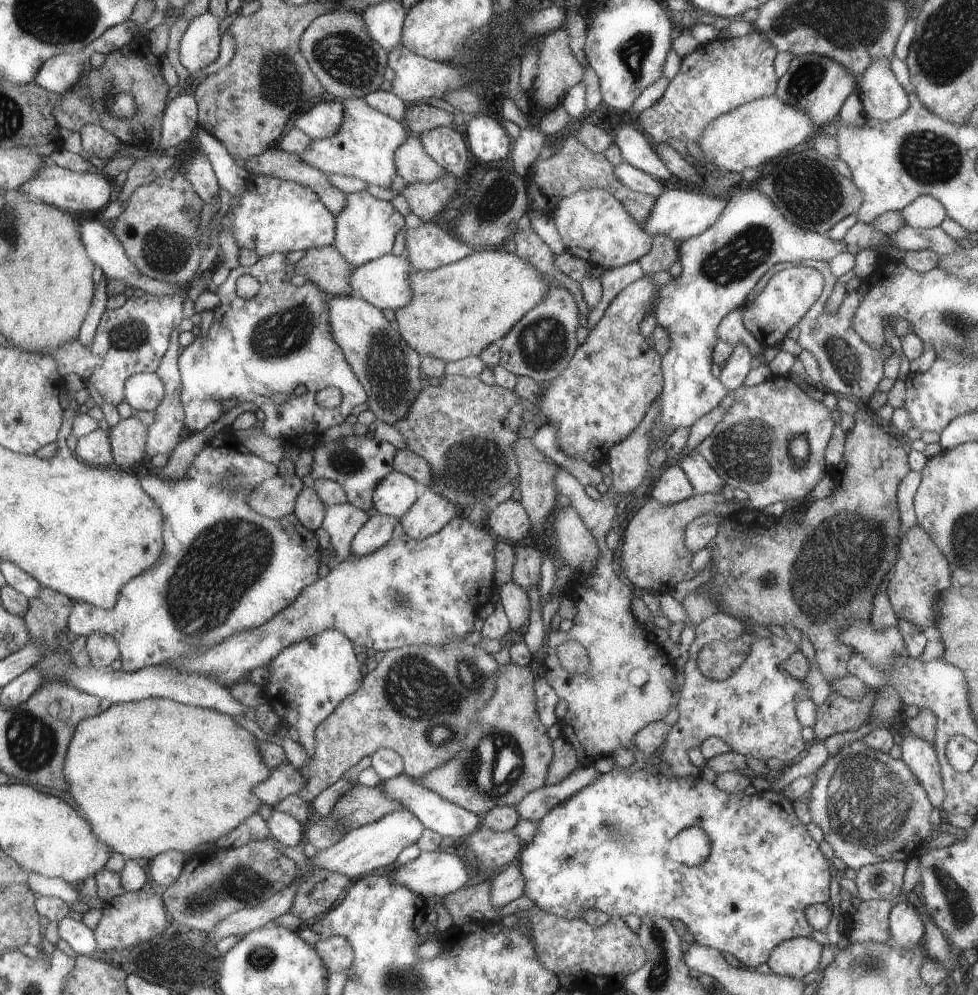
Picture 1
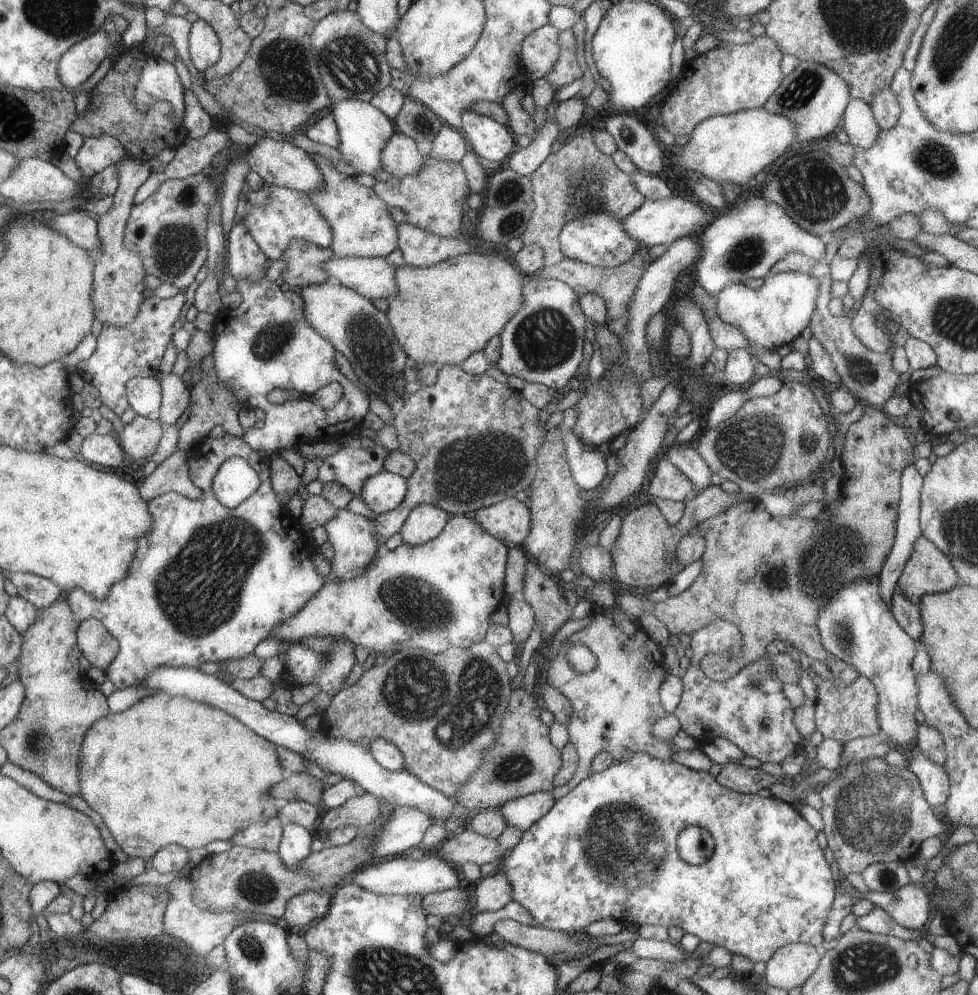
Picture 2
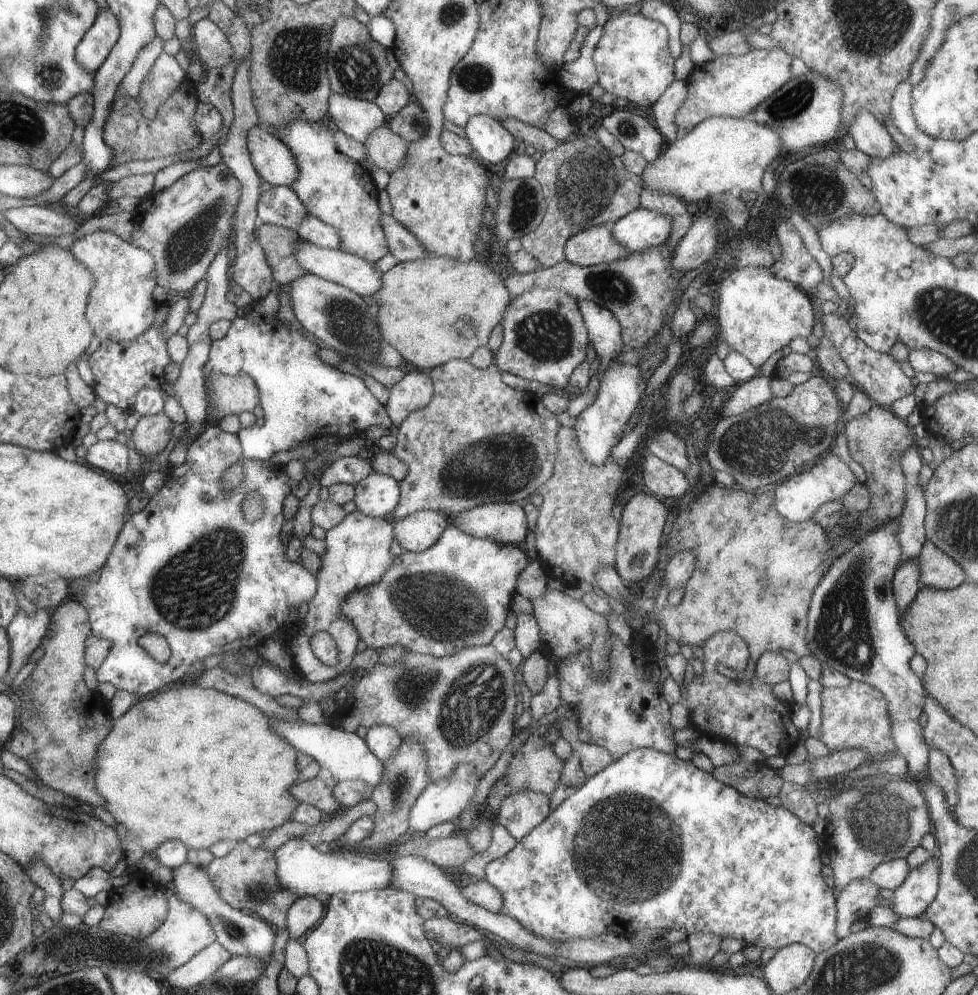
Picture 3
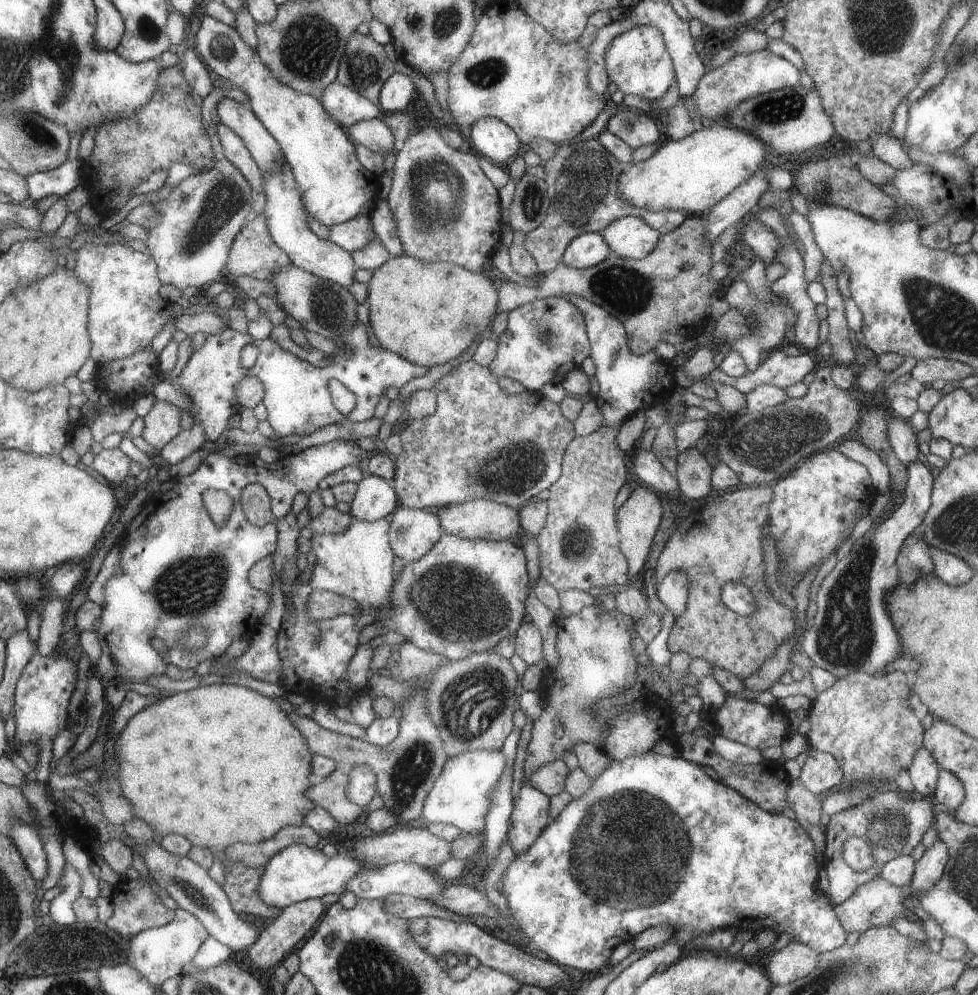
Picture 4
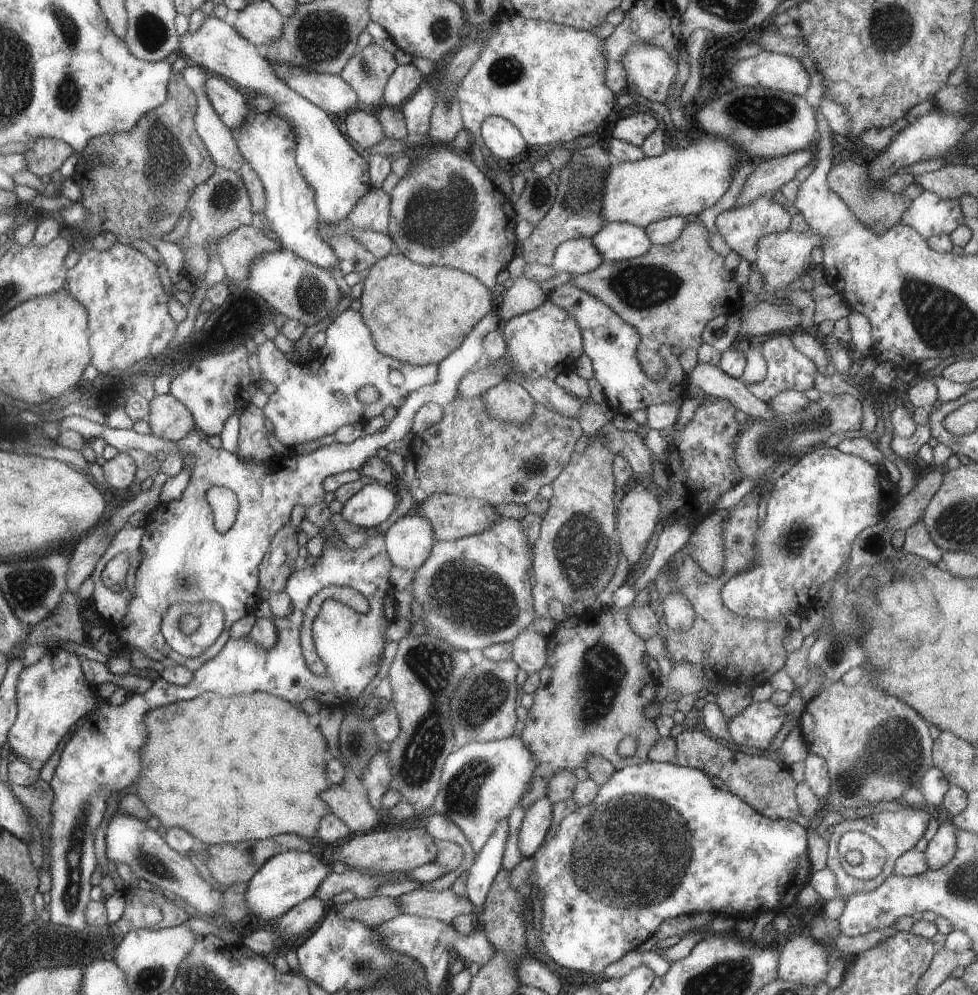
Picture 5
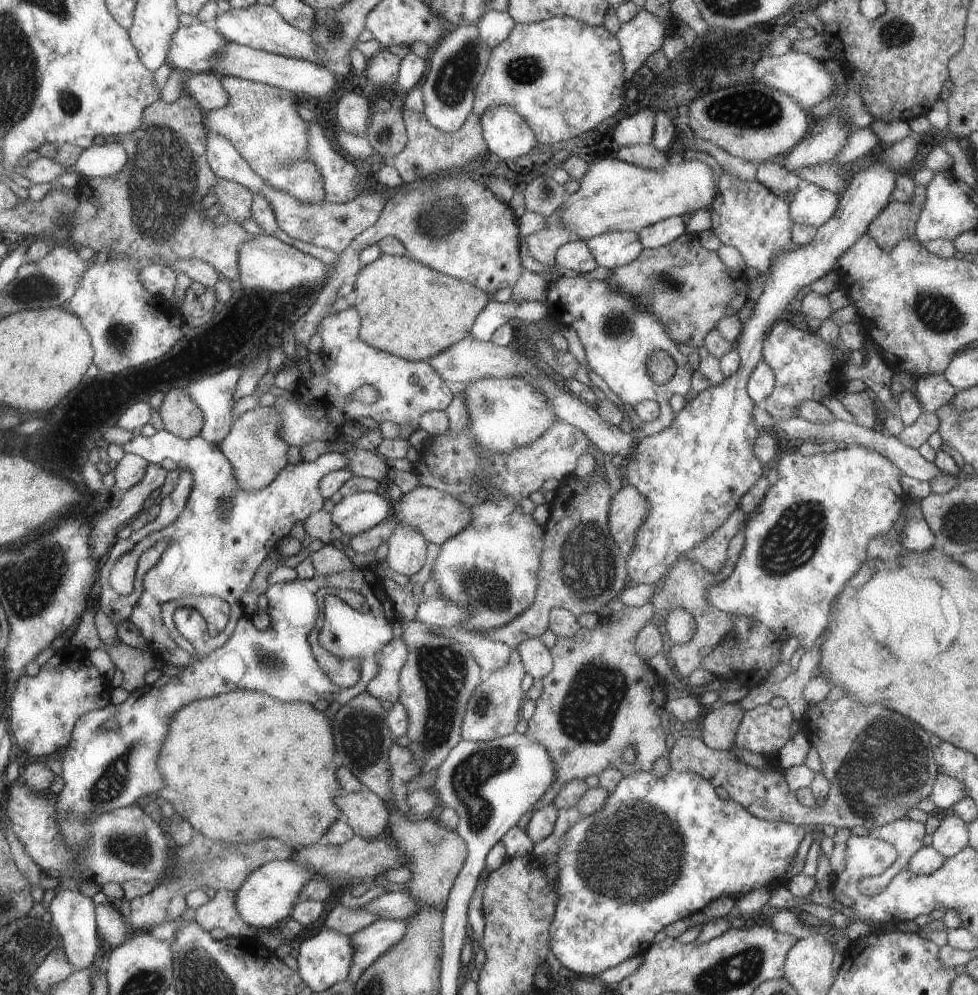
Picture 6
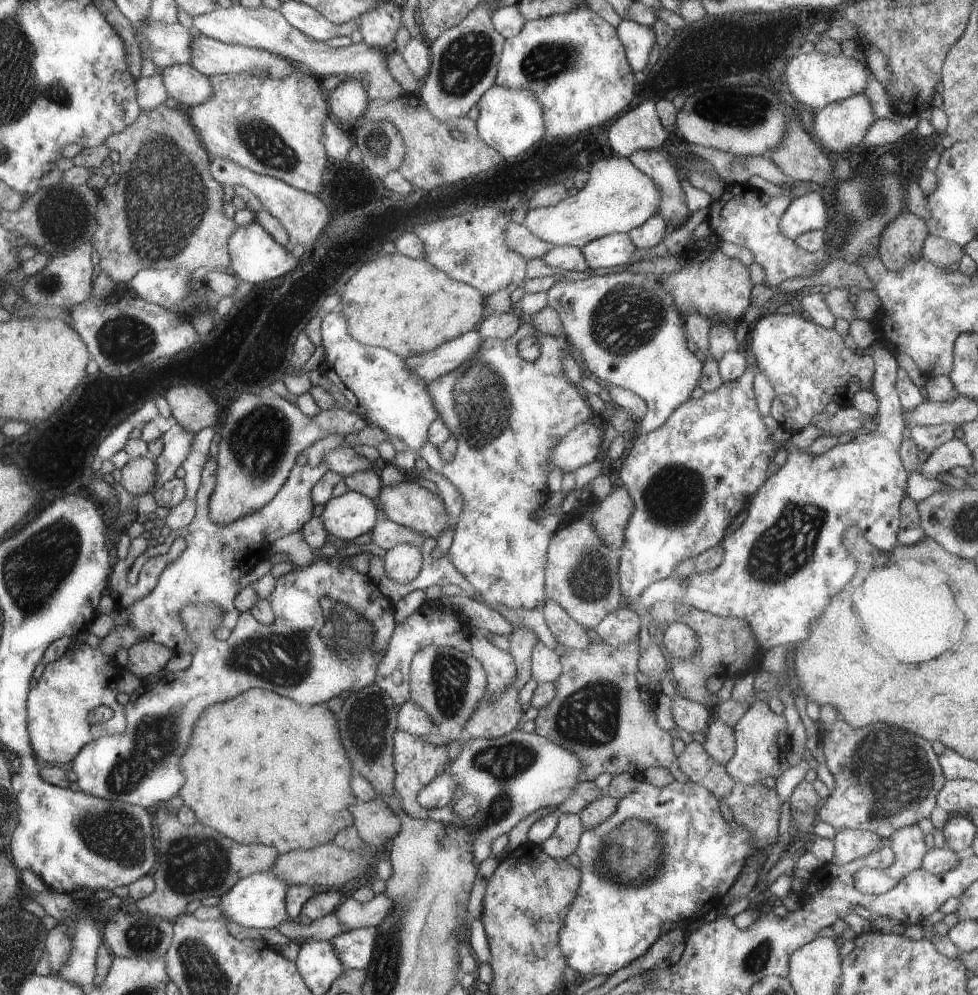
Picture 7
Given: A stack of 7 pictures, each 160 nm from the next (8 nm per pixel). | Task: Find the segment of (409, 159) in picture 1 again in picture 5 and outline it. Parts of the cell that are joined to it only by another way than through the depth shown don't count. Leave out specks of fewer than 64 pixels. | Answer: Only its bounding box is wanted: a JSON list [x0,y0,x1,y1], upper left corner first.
[344,108,385,150]

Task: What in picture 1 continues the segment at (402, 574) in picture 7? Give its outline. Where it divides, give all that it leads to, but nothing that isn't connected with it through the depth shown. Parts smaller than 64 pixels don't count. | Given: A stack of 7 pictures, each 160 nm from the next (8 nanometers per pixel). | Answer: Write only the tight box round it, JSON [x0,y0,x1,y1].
[399,488,456,540]

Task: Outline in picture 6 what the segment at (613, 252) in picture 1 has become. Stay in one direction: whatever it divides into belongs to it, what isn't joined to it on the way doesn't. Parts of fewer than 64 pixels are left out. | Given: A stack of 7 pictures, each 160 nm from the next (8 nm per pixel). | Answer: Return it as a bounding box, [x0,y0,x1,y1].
[555,241,598,273]

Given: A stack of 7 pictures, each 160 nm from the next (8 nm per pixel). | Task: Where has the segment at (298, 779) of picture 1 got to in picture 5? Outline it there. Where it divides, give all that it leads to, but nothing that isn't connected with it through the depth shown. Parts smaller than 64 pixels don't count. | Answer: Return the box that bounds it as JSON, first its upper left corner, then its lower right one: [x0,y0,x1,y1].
[322,762,383,833]

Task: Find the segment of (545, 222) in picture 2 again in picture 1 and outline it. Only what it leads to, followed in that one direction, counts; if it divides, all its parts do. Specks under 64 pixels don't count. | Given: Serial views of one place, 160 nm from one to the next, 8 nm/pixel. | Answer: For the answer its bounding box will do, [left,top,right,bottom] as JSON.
[525,135,657,223]

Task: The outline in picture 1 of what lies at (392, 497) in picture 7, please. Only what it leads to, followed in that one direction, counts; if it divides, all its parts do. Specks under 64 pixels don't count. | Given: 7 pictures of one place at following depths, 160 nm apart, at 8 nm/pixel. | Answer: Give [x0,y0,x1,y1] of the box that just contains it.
[485,499,530,544]

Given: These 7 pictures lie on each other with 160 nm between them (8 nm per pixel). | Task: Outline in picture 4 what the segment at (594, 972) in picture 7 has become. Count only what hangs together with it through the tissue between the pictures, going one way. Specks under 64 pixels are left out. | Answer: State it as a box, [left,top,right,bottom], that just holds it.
[499,751,847,972]

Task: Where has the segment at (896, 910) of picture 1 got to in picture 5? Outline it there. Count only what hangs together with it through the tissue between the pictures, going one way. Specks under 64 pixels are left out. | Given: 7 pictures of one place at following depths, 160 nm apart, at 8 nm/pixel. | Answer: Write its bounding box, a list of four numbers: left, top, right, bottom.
[925,820,957,870]

